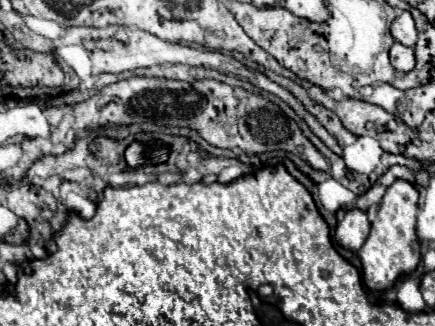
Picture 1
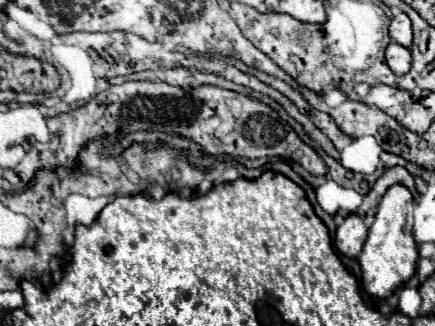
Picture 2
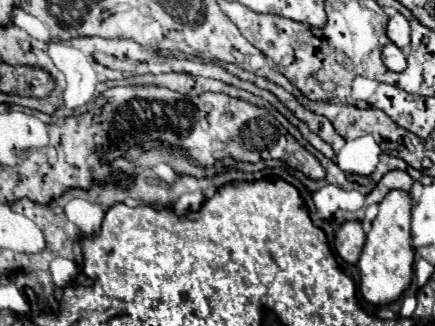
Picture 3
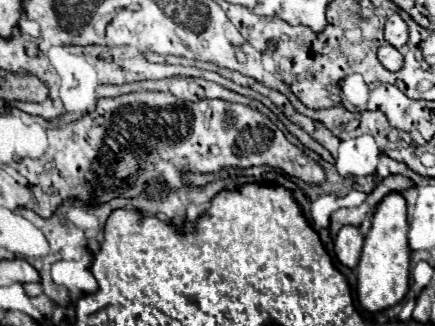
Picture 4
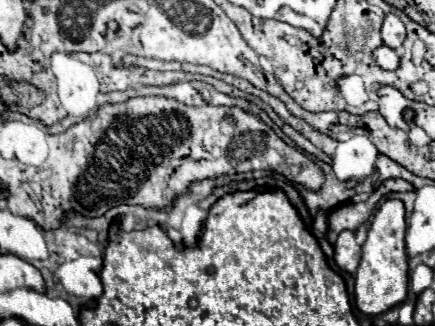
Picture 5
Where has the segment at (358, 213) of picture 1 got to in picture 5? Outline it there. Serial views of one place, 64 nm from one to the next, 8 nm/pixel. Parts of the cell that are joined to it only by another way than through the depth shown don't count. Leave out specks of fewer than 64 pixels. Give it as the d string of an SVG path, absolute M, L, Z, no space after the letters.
M344 230L340 236L338 236L338 242L334 244L334 262L338 264L340 270L348 272L348 274L354 274L358 264L360 264L360 246L354 238L354 232L348 232Z

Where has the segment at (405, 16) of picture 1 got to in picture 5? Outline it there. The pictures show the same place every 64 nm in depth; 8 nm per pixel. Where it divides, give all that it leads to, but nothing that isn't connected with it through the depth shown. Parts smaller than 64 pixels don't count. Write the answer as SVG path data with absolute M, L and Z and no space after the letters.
M386 14L384 22L382 22L382 42L388 48L398 48L402 46L406 36L406 28L402 24L402 20L394 14Z

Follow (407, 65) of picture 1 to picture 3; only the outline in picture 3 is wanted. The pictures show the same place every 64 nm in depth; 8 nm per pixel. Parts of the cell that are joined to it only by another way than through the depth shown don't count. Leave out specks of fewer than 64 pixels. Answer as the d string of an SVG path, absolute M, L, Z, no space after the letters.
M386 44L382 50L382 62L392 72L402 72L406 68L406 56L396 44Z

